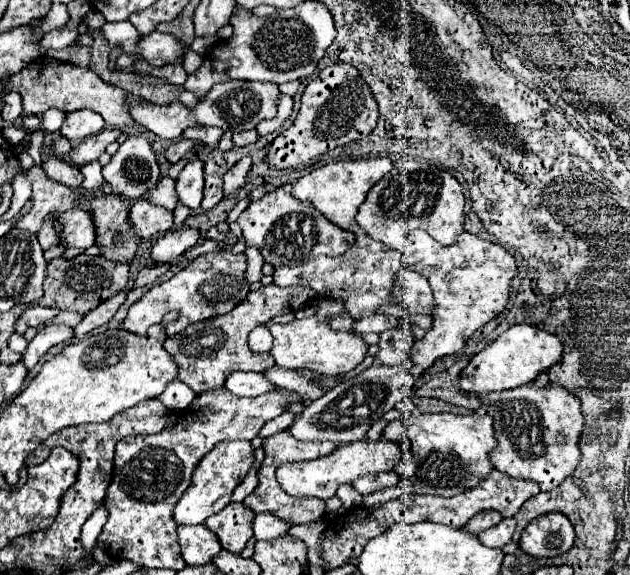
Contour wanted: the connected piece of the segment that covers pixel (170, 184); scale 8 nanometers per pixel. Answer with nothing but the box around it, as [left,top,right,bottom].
[147,176,177,212]

